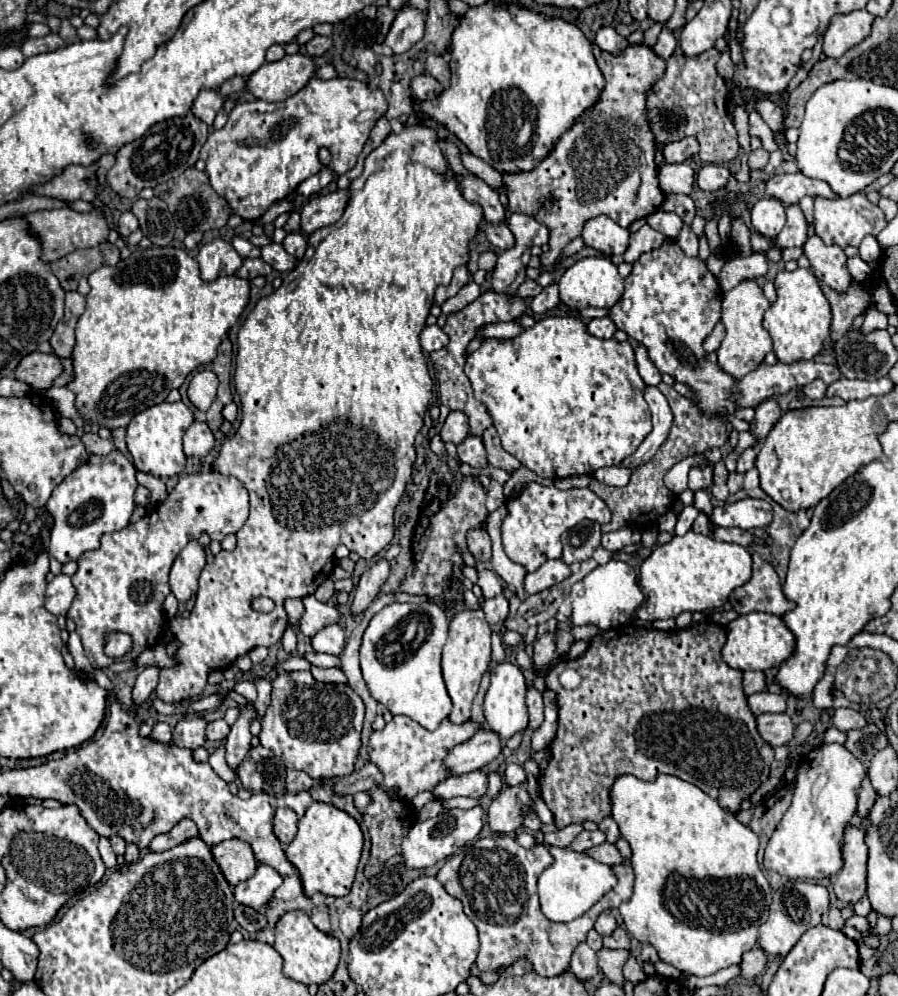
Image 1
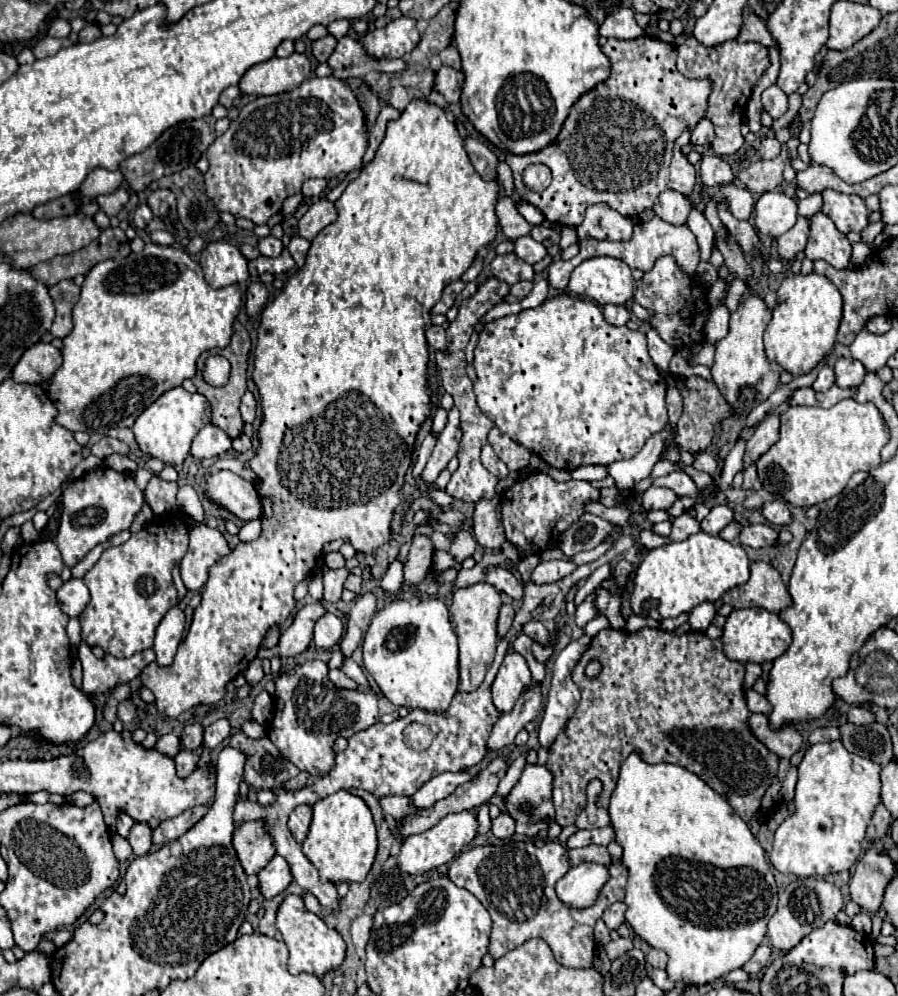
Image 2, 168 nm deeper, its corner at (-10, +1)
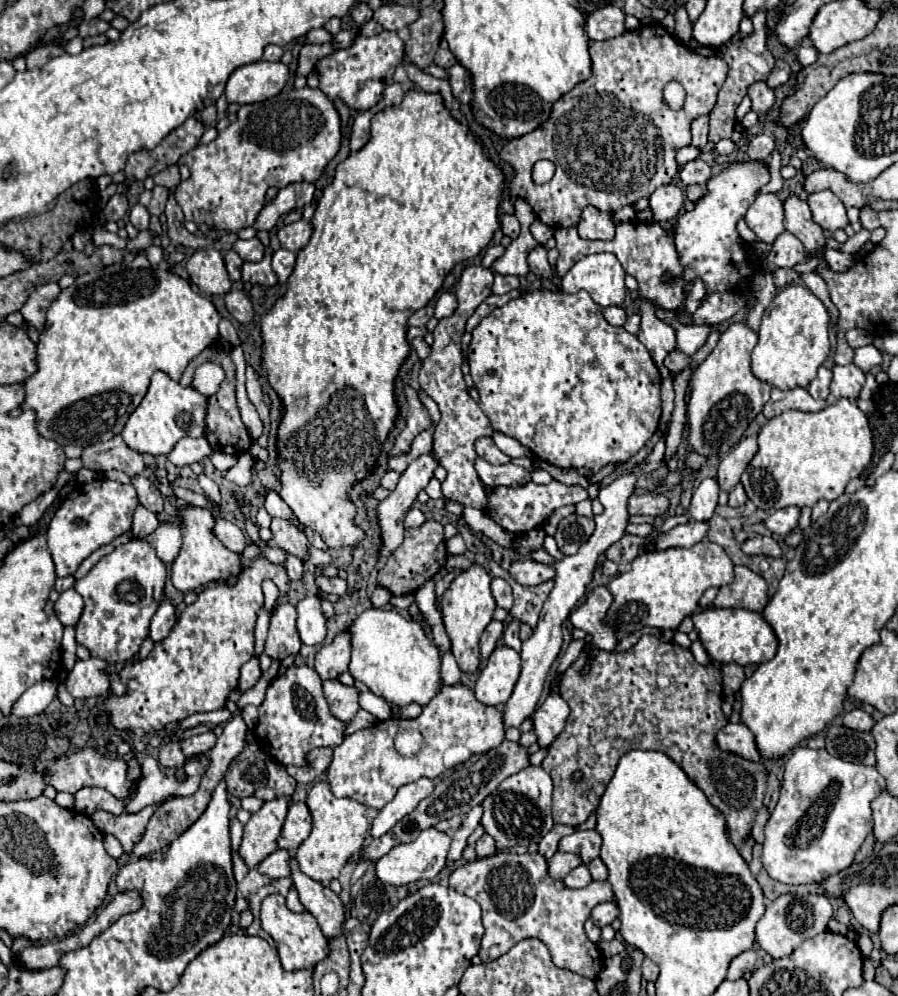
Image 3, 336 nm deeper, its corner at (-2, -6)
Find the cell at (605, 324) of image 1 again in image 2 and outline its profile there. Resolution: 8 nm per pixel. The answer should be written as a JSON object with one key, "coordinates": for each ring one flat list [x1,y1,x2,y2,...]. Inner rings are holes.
{"coordinates":[[593,257,583,261,569,279,569,293,577,295,577,297,585,297,595,301,597,305,603,307,603,317,605,321,611,325,625,325,631,317,629,309,625,307,625,303,633,297,633,277,631,277,631,269,627,267,627,263,615,259,615,257]]}

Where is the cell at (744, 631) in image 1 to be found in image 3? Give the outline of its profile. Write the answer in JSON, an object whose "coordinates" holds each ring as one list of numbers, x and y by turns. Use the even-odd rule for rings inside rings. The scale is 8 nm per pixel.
{"coordinates":[[703,608,695,612,691,618,699,634,699,642,715,662,737,662,741,666,761,664,771,660,777,652,775,632,759,612,751,612,745,608]]}

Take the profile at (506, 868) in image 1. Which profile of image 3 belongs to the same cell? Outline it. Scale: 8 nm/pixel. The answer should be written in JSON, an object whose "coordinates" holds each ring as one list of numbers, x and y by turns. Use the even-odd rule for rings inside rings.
{"coordinates":[[499,852,489,858,477,858,473,862,457,866,449,876,449,886,465,896,477,900,483,910,485,934,481,940,479,956,483,962,495,960,507,950,511,950,519,940,537,938,541,940,551,956,555,966,571,970,575,974,595,980,601,968,601,952,597,944,589,942,585,936,583,924,589,918,591,910,613,898,611,884,591,882,587,888,567,888,563,880,553,880,547,874,547,860,539,854,525,852,525,868,519,854]]}

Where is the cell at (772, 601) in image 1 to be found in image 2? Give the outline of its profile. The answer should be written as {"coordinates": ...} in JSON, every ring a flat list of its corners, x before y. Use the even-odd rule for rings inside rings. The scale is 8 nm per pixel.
{"coordinates":[[753,561,751,579,745,585,727,591,723,601,733,609,761,607,773,613,779,613,793,603,787,585,781,579,781,573,765,561]]}

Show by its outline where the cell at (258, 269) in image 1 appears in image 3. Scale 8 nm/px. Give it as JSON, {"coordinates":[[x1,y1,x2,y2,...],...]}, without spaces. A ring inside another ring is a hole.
{"coordinates":[[267,252,259,262,245,262,241,268,241,280,265,288,274,286,278,280,275,272,271,272,271,254]]}

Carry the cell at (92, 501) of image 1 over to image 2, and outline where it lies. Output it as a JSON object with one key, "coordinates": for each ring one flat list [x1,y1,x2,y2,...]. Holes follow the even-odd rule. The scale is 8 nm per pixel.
{"coordinates":[[99,467,73,481,63,493,63,513,57,533,57,547,63,555,63,563,67,567,73,567,75,561,81,561,93,547,105,543,111,535,129,529,141,507,143,491,135,485,131,473,119,473,111,467]]}

